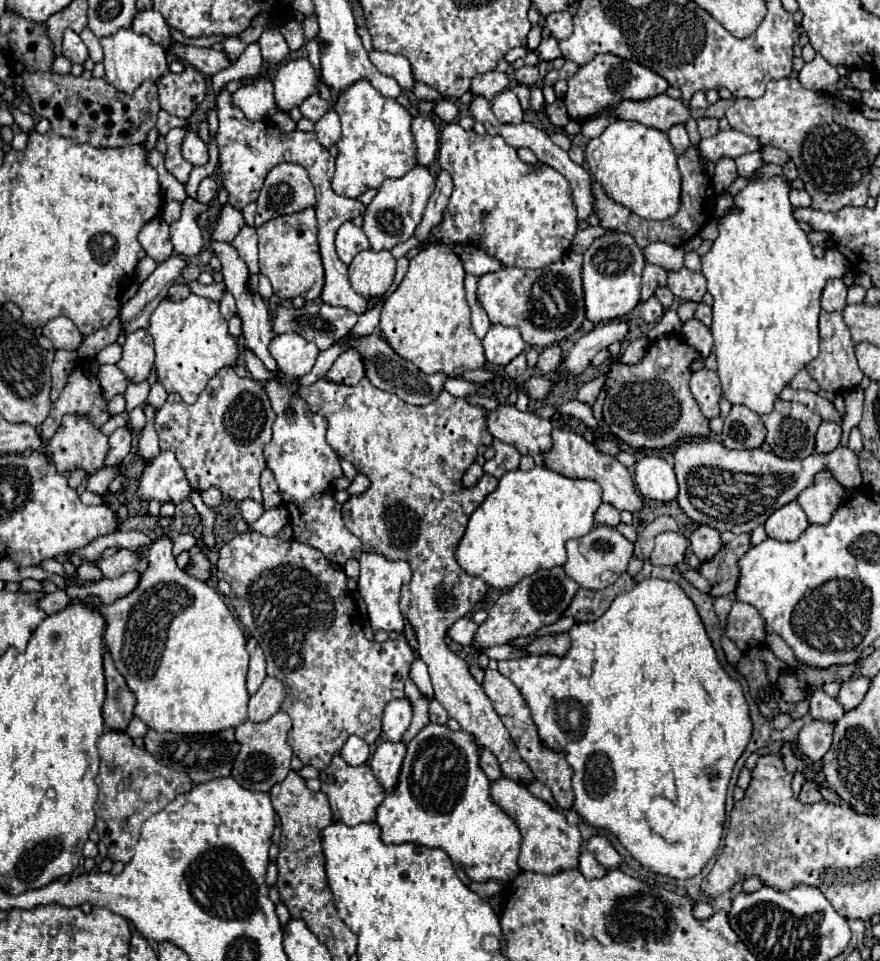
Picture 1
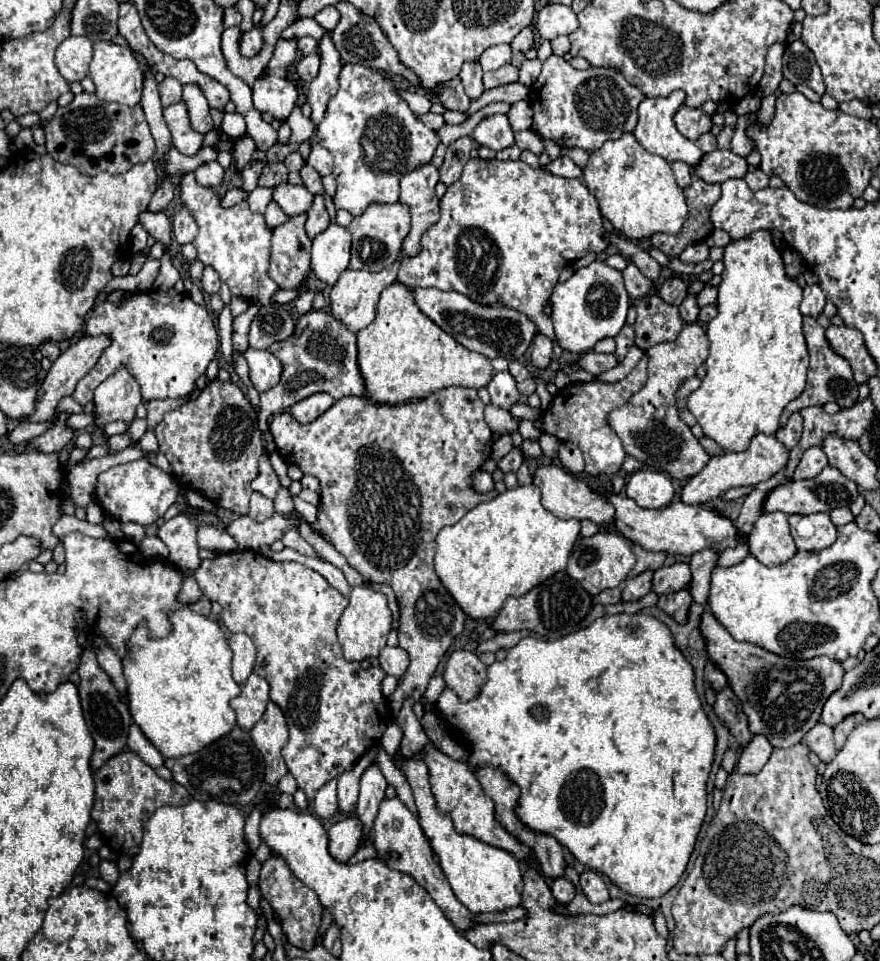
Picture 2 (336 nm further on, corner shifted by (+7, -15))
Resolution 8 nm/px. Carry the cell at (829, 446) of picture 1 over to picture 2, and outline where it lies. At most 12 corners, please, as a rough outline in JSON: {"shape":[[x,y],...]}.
{"shape":[[820,447],[804,451],[794,479],[812,479],[828,465]]}

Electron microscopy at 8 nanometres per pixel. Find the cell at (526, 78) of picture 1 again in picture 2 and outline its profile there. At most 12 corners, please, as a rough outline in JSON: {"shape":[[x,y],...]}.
{"shape":[[508,83],[484,91],[472,101],[466,117],[494,101],[518,103],[528,99],[530,89],[520,83]]}

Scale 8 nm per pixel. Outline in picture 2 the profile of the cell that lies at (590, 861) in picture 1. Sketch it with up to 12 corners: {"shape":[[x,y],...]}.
{"shape":[[566,877],[552,883],[552,895],[560,903],[570,903],[576,895]]}

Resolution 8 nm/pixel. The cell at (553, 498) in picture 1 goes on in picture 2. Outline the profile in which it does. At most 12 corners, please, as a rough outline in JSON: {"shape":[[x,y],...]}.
{"shape":[[508,489],[436,537],[472,619],[566,569],[578,519]]}

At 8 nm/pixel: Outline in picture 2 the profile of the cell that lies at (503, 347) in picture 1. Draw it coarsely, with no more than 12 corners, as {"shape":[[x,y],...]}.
{"shape":[[508,371],[488,383],[492,403],[510,409],[520,397]]}

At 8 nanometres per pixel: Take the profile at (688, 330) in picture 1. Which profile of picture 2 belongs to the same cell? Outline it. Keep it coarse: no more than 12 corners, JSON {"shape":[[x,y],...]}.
{"shape":[[694,295],[682,301],[680,317],[688,325],[698,321]]}

